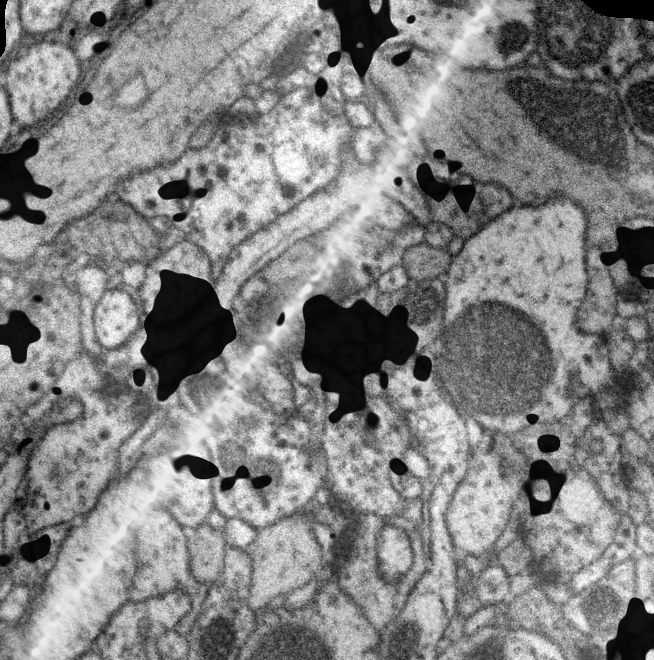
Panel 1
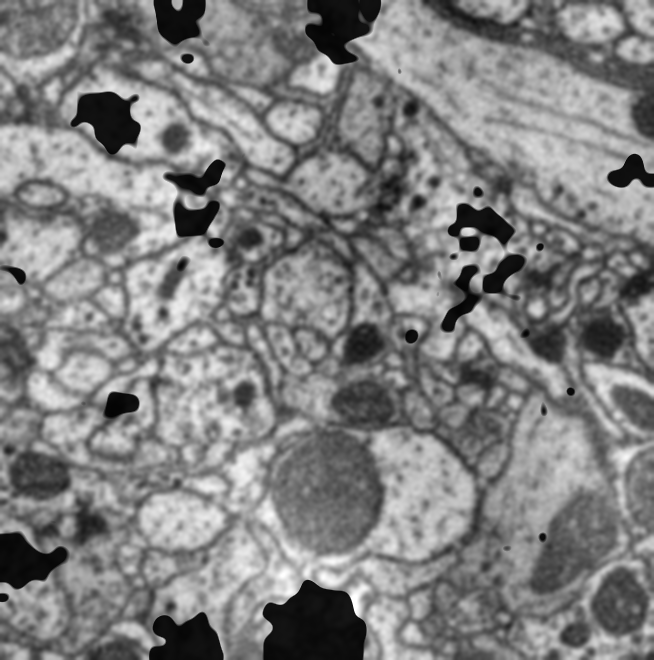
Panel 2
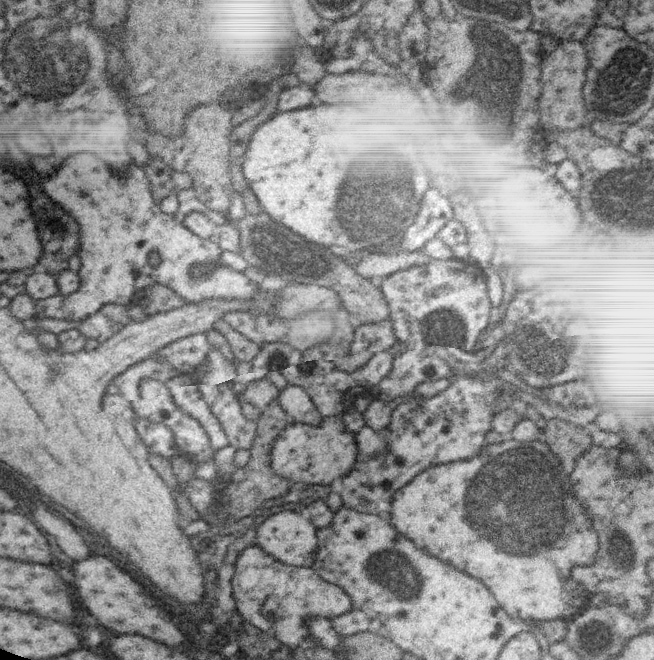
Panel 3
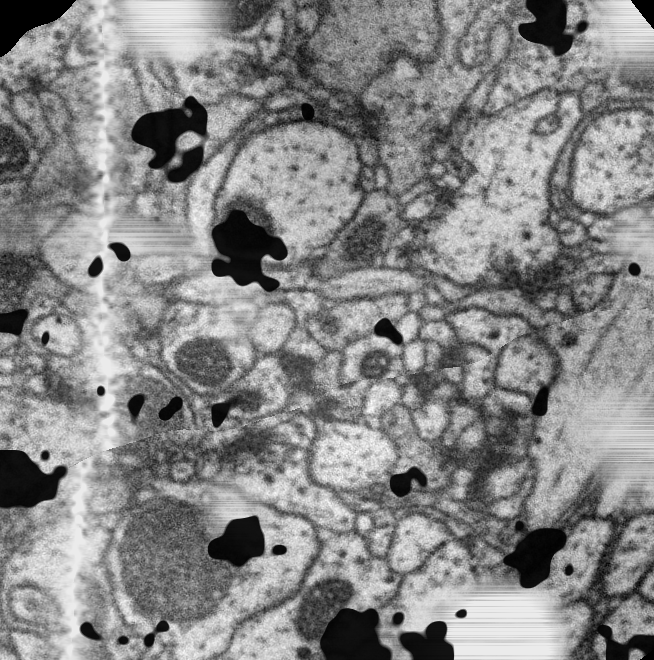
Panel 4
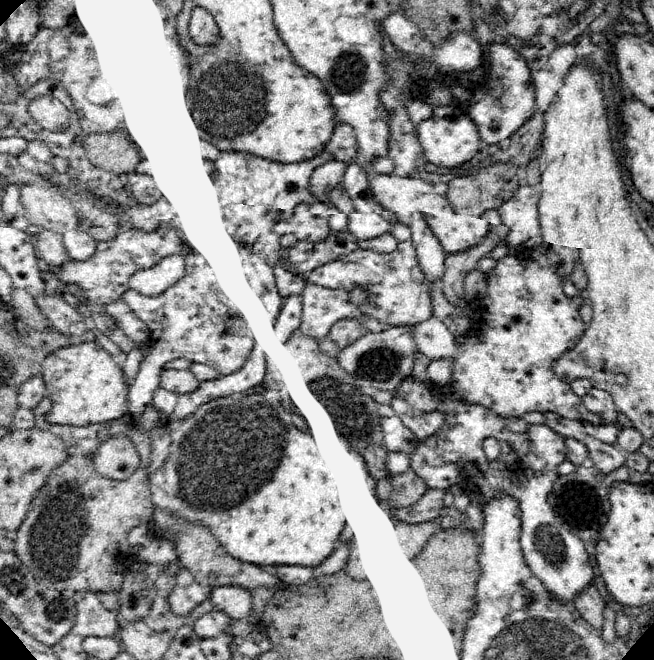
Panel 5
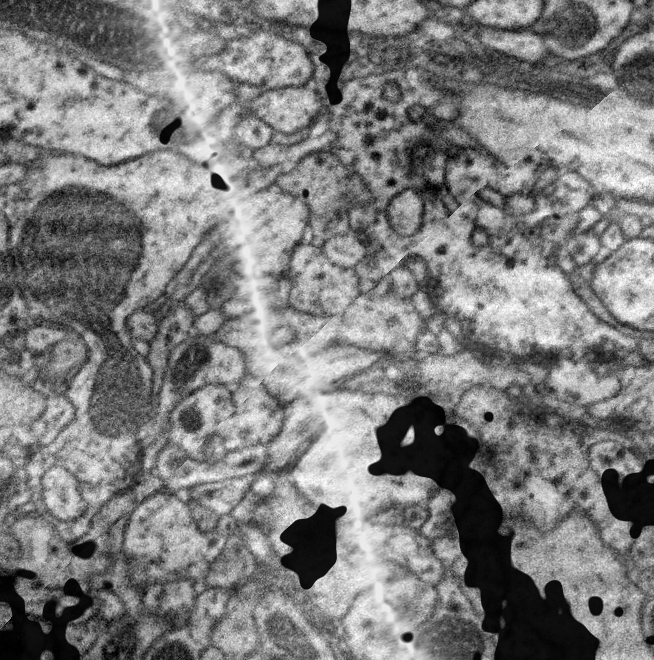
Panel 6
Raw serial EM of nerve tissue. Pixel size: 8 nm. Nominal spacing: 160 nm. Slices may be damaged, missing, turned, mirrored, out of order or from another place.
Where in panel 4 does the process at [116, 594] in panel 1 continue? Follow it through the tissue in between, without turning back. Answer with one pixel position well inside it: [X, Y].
[193, 560]

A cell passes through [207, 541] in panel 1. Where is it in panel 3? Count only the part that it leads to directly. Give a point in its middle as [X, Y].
[568, 440]

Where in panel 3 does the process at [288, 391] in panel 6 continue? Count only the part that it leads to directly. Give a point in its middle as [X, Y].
[267, 244]

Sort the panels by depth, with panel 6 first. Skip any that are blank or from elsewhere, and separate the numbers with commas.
6, 4, 3, 5, 2, 1

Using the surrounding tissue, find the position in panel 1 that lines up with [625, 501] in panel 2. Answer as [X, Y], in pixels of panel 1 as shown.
[576, 78]

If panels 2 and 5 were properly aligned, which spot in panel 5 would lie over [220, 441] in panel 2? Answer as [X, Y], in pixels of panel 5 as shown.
[182, 350]

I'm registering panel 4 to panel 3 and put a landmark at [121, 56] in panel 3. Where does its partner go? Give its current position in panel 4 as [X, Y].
[460, 20]

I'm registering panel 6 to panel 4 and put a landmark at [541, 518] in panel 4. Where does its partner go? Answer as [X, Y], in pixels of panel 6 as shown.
[398, 56]

